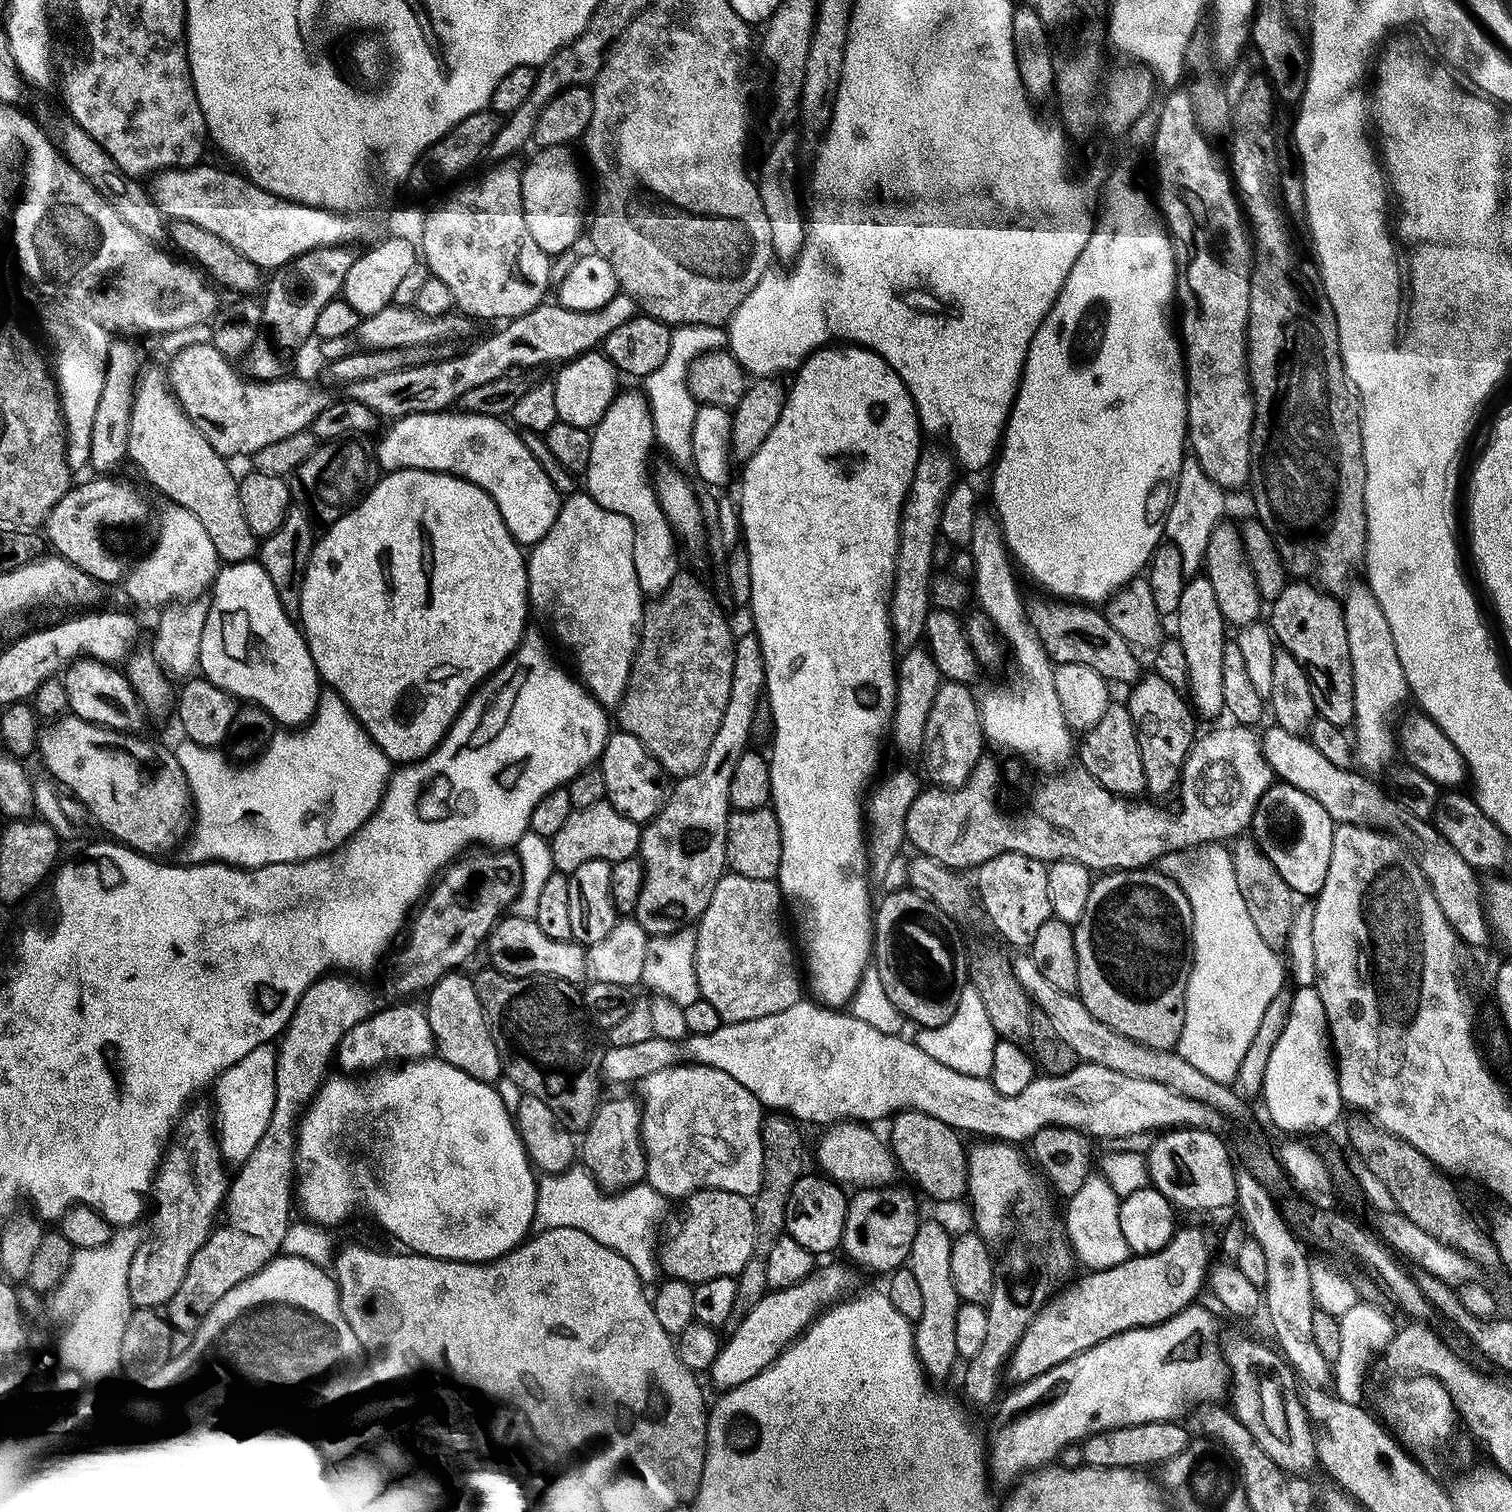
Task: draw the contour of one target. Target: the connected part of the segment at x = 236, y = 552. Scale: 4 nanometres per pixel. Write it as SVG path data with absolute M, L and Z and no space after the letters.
M145 367L143 371L139 373L138 379L134 385L134 395L132 398L130 422L128 423L128 455L127 459L129 461L133 460L138 467L144 471L144 476L161 492L164 496L169 496L171 503L173 505L180 505L186 510L190 511L191 514L194 514L194 518L198 518L198 522L202 522L202 526L206 530L206 534L210 534L210 542L214 542L214 550L216 551L217 557L221 561L230 563L230 564L240 564L243 560L253 559L258 552L258 538L254 535L252 531L249 530L248 524L245 522L243 516L240 515L238 509L240 507L240 485L238 483L237 477L234 475L231 476L228 473L228 464L229 461L216 453L214 446L208 440L207 435L198 427L196 421L188 417L184 412L184 407L178 403L176 400L176 395L173 394L170 387L169 381L166 379L165 373L160 372L156 368Z

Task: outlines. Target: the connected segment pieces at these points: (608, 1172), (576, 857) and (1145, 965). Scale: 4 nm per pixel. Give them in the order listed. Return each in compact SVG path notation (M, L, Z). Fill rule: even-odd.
M616 1096L613 1100L605 1099L597 1107L595 1114L583 1129L584 1140L579 1141L578 1156L583 1167L596 1179L597 1184L605 1190L619 1190L621 1188L632 1188L641 1183L648 1175L648 1156L644 1153L644 1142L640 1137L640 1109L642 1107L639 1099L631 1100L628 1096Z
M599 802L585 808L577 808L566 818L558 834L550 838L555 871L571 874L582 862L606 860L615 862L636 856L640 851L641 825L626 818L613 804Z
M1145 866L1131 870L1113 870L1097 875L1091 881L1092 889L1086 898L1086 910L1082 910L1082 918L1072 928L1074 950L1076 951L1076 977L1078 986L1075 995L1106 1026L1110 1026L1118 1034L1130 1038L1139 1044L1150 1046L1154 1050L1173 1051L1182 1038L1182 1026L1186 1018L1186 982L1190 967L1190 920L1188 911L1188 897L1185 896L1183 887L1175 879L1167 880L1160 872L1155 872L1155 867Z

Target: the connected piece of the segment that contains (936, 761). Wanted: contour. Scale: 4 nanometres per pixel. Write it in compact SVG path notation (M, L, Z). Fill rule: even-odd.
M941 683L936 692L929 717L926 718L922 759L933 785L940 788L960 788L971 776L975 764L985 755L986 739L980 725L977 697L967 683Z

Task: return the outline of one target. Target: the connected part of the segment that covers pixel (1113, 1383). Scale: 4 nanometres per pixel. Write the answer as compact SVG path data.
M1193 1302L1160 1324L1114 1334L1098 1342L1098 1346L1046 1370L1046 1374L1038 1374L1038 1378L1015 1385L1011 1390L1013 1392L1004 1401L999 1401L992 1440L990 1436L990 1476L993 1481L1015 1481L1025 1472L1051 1465L1063 1447L1076 1441L1083 1442L1100 1432L1159 1420L1176 1422L1187 1408L1195 1409L1199 1402L1223 1401L1230 1392L1230 1373L1215 1314L1203 1308L1200 1302Z

